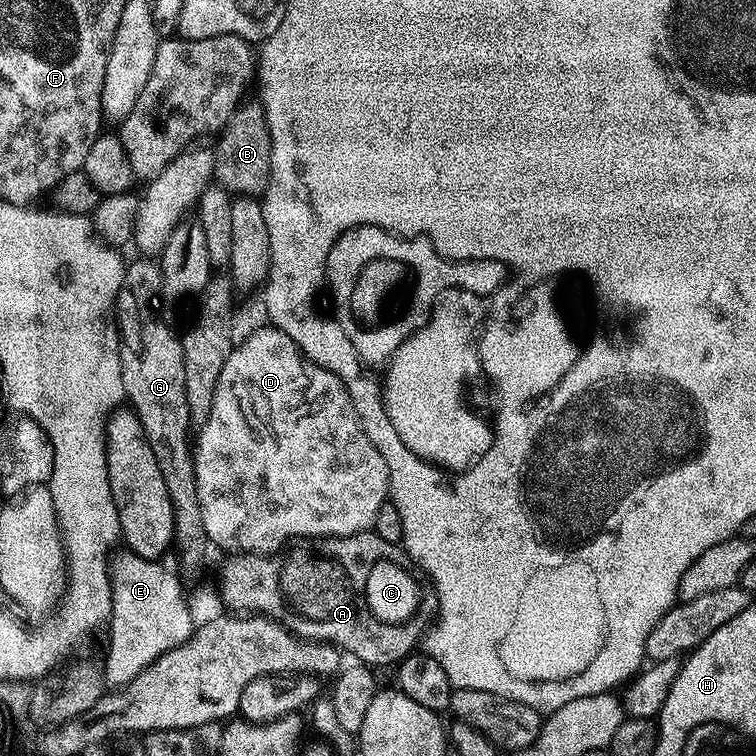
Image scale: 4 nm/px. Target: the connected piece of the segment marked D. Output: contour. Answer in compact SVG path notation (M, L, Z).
M267 326L258 329L244 342L233 347L218 377L210 414L199 425L198 430L200 437L195 437L194 455L198 478L198 502L202 506L202 526L206 526L209 541L213 545L225 548L225 553L271 557L287 540L292 540L295 536L337 538L353 536L356 532L366 532L375 525L378 510L389 499L386 462L375 449L374 442L366 438L346 386L337 376L330 374L330 370L318 366L313 360L306 359L300 352L300 347L285 332L277 328Z

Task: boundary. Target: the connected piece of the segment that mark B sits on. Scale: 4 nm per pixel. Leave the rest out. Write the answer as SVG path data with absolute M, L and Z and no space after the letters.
M252 98L249 104L241 103L232 111L231 118L224 125L219 136L220 141L214 144L215 183L221 184L227 192L236 196L263 197L265 190L272 182L272 167L270 166L272 143L264 105L256 98Z

